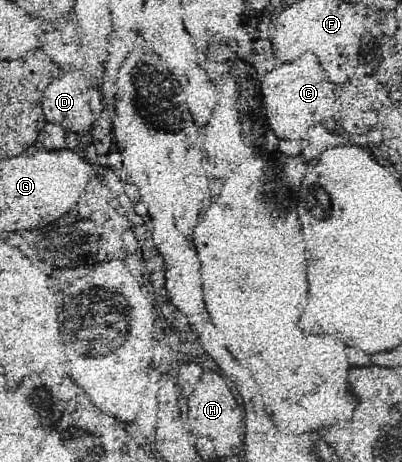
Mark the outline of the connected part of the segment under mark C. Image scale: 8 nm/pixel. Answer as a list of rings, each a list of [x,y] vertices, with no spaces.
[[[305,53],[299,61],[293,63],[277,63],[275,69],[263,77],[261,91],[269,125],[279,137],[301,141],[305,139],[311,121],[325,123],[335,113],[331,83],[323,77],[321,63],[313,53]]]

